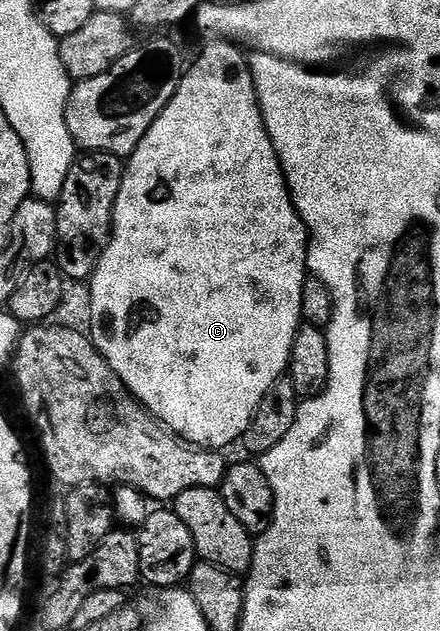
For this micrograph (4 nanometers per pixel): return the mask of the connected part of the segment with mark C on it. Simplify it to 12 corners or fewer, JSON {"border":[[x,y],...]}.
{"border":[[214,40],[125,161],[88,336],[166,429],[244,438],[309,232]]}

